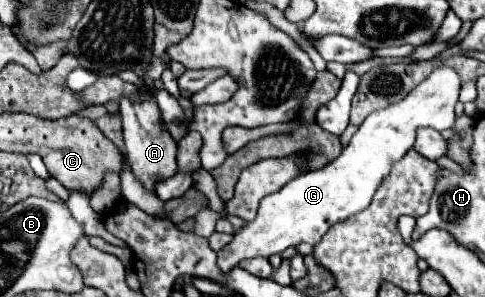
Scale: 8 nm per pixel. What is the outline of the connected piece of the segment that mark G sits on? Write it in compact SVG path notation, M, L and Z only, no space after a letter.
M438 66L406 98L370 114L334 162L320 170L300 174L284 184L278 192L262 198L256 218L246 222L244 228L236 232L236 238L220 250L220 270L230 272L242 260L258 256L270 258L272 254L280 254L300 242L314 246L322 240L330 226L346 220L350 214L362 212L370 204L392 162L398 162L398 158L402 158L414 146L418 128L428 126L438 132L452 128L456 120L454 108L458 94L460 76L456 70L450 66Z

